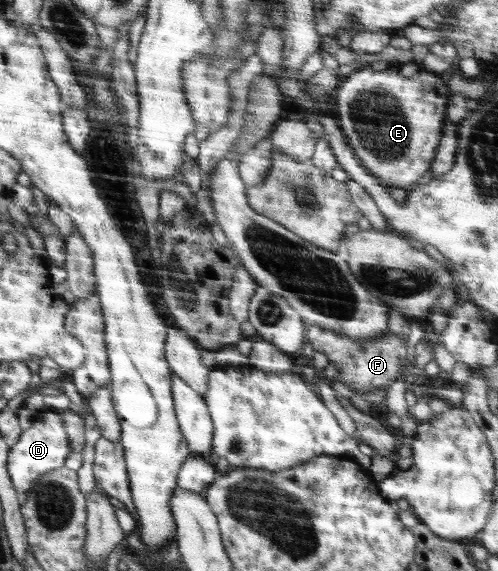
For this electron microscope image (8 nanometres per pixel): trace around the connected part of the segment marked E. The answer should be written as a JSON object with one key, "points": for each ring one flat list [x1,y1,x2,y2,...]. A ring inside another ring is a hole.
{"points":[[414,62,399,64,398,67,390,67,386,71,374,71,370,67,364,67,352,75,348,75,342,85,338,87,336,91,336,107,338,107,338,113,334,113,335,117,340,119,339,127,342,133,347,138,347,143,352,149,354,149,355,155,360,159,361,163,365,168,368,169,383,185,388,185,397,188,404,188,409,190,410,185,418,183,418,179,431,169,432,163,434,162,434,155,436,155,436,149,440,145,440,139,442,139,442,127,444,127,444,121,446,121,446,107,448,107,448,97,450,97,449,86,443,81,441,76,438,74,431,73,430,71,424,71,424,68,420,64]]}

